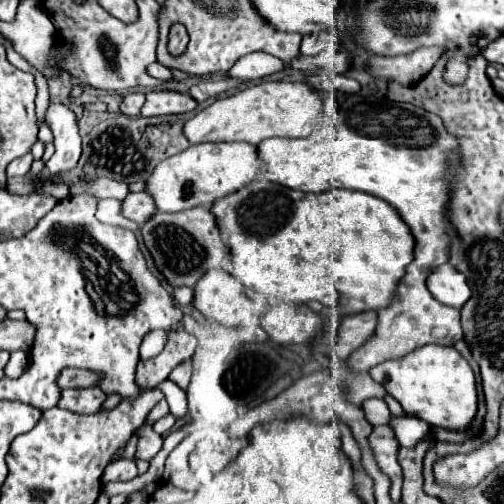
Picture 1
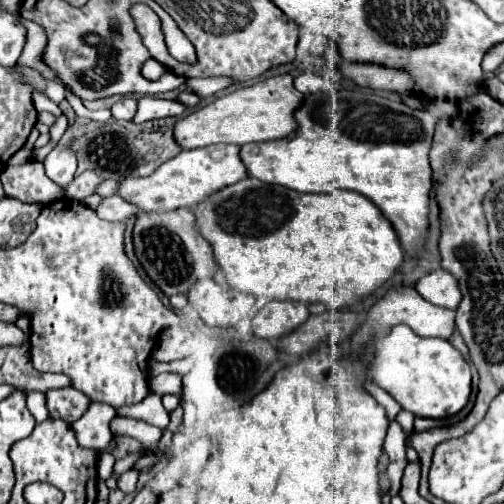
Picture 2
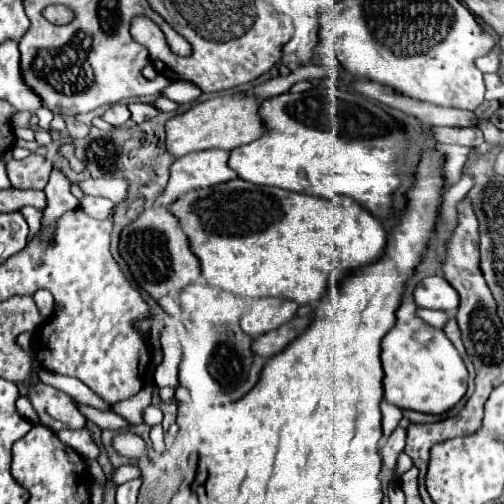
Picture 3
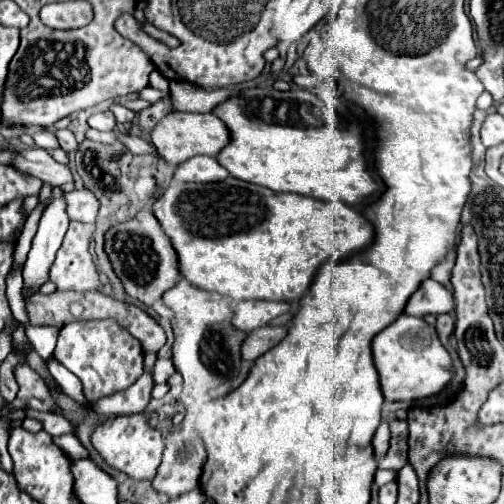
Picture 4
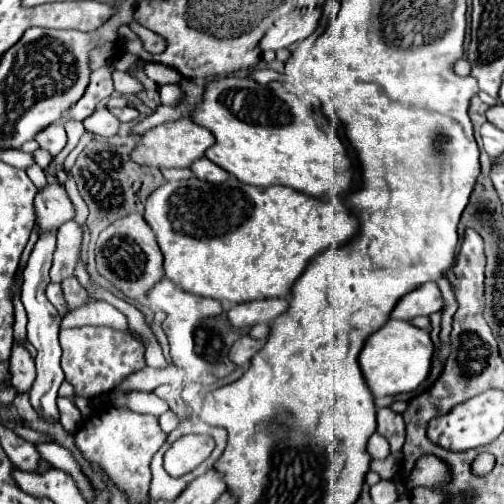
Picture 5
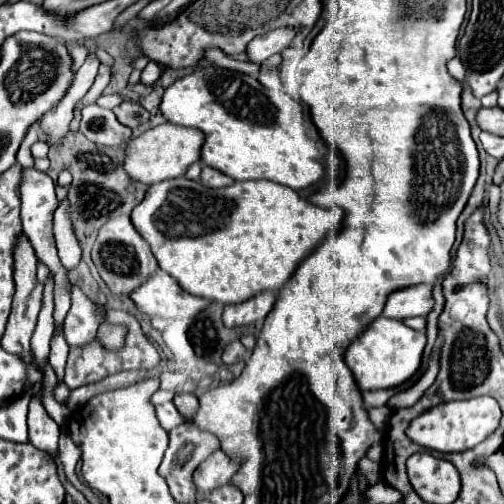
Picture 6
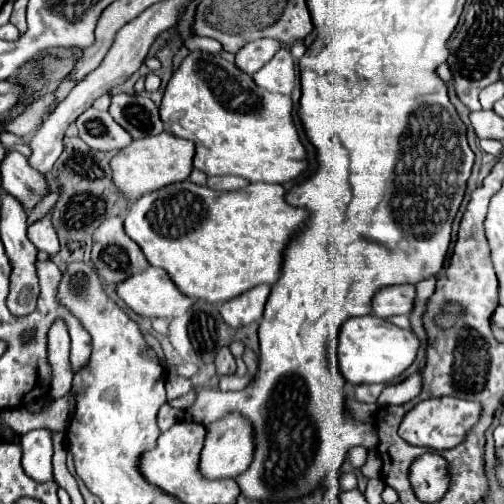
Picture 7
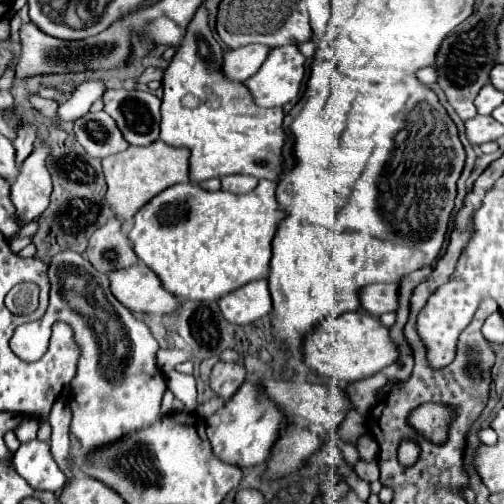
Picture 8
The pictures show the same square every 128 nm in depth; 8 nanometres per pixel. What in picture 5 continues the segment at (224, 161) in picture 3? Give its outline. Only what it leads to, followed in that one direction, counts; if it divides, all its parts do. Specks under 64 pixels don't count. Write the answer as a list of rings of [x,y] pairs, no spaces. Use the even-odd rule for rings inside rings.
[[[198,158],[192,166],[190,166],[190,170],[194,172],[194,176],[198,178],[198,180],[204,180],[204,182],[212,182],[212,184],[222,184],[224,180],[228,180],[228,172],[226,170],[222,170],[222,168],[218,168],[214,162],[210,162],[208,158]]]

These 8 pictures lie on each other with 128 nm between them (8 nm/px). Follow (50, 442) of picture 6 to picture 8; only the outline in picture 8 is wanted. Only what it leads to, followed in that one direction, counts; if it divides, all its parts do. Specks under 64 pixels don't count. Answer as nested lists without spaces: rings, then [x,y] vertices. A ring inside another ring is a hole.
[[[30,440],[26,444],[20,444],[12,462],[16,466],[16,472],[24,476],[24,480],[28,480],[28,484],[36,490],[56,492],[66,482],[64,474],[50,454],[48,442]]]

